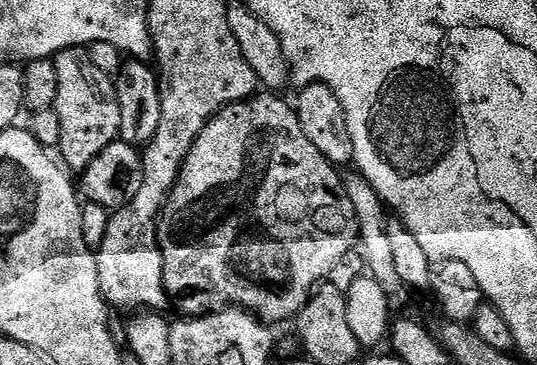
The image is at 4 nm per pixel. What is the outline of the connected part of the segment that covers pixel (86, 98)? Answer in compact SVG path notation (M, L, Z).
M82 46L66 48L57 53L53 61L58 91L53 110L60 118L58 148L65 167L71 173L81 174L107 146L119 139L120 104L115 81L92 63L89 51Z

